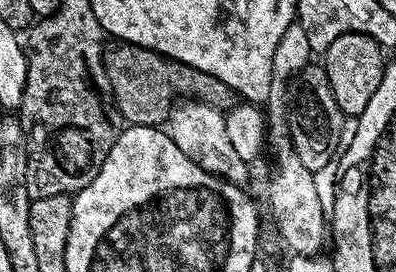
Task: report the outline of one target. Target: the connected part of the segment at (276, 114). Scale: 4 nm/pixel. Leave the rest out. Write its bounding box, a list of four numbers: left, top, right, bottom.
[266,21,326,255]

